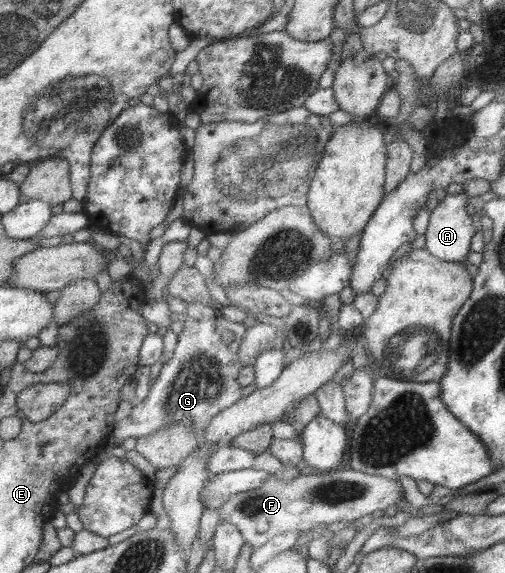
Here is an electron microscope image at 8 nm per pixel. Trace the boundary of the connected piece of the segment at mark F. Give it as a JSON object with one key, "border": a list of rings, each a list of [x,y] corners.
{"border":[[[350,468],[328,470],[327,472],[303,471],[288,481],[281,474],[266,476],[258,487],[233,495],[218,509],[205,508],[202,522],[202,543],[207,545],[213,539],[220,520],[231,521],[244,536],[252,550],[262,547],[276,535],[288,531],[308,532],[316,525],[336,522],[353,522],[363,515],[386,509],[403,497],[398,481],[381,475],[370,475]]]}

